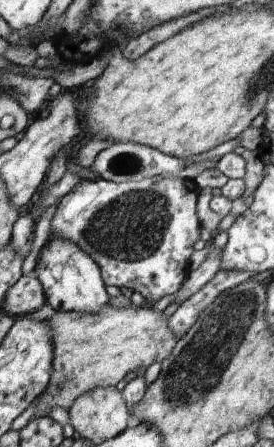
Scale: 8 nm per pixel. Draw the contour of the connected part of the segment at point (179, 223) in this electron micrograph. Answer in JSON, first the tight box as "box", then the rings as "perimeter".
{"box":[48,177,202,305],"perimeter":[[[146,177],[142,181],[121,184],[106,179],[82,179],[58,203],[48,242],[51,243],[51,237],[70,239],[97,261],[106,285],[132,289],[143,295],[148,305],[153,305],[162,297],[180,290],[190,272],[188,259],[202,233],[196,214],[199,190],[194,179],[182,177]]]}

